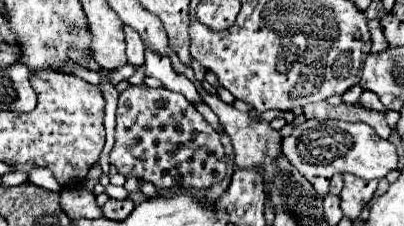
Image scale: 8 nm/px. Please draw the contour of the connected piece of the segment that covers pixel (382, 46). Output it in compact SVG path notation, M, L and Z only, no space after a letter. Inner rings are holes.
M370 20L370 34L372 34L372 52L382 52L388 48L384 36L382 36L382 30L378 30L380 20Z

